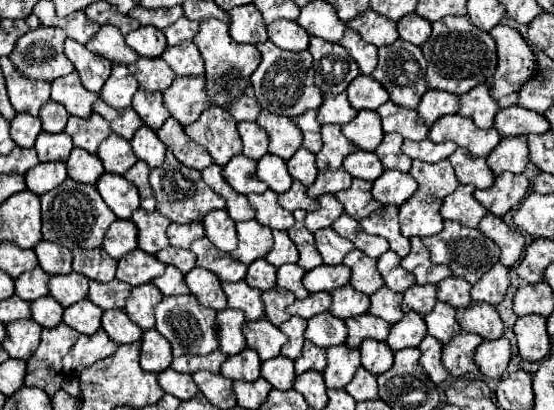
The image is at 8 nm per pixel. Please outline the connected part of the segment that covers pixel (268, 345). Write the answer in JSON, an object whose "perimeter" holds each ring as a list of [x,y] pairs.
{"perimeter":[[[265,317],[255,323],[243,323],[243,335],[247,339],[247,347],[255,349],[261,361],[277,357],[287,341],[287,335]]]}

